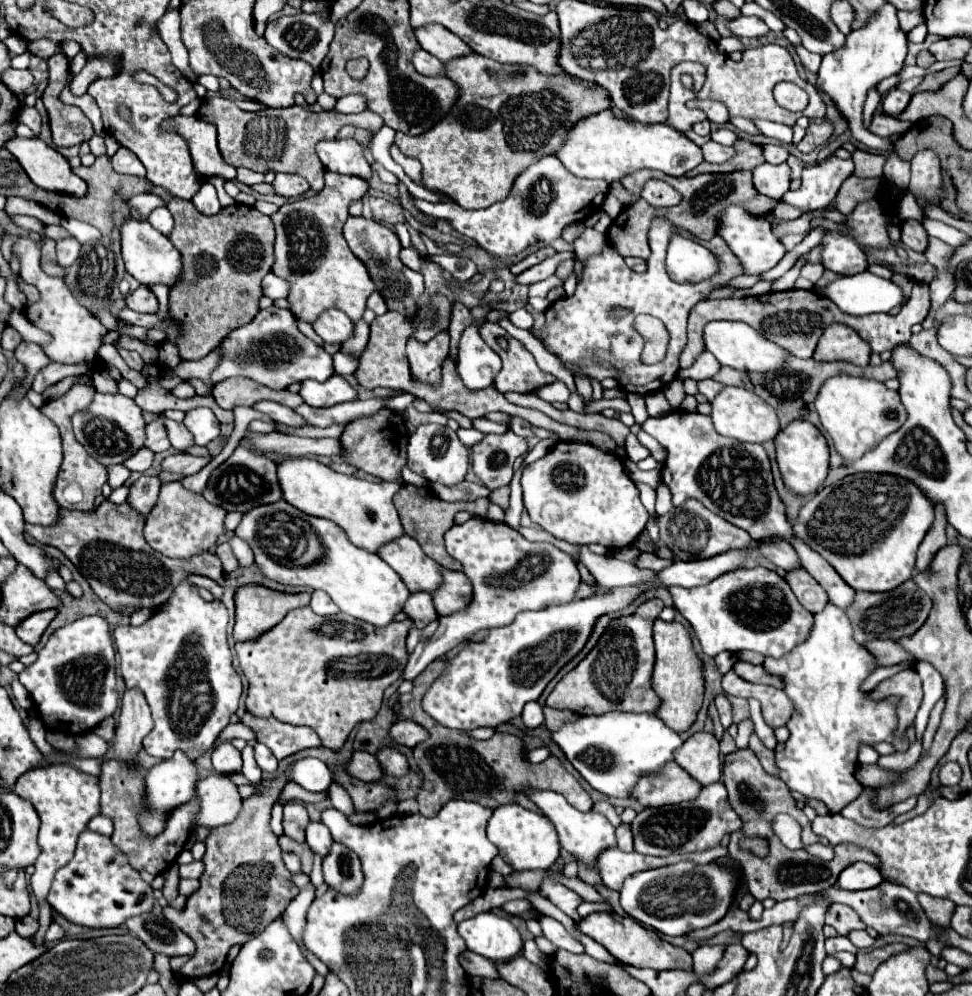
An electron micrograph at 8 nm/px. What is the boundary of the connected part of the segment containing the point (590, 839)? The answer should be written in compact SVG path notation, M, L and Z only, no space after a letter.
M526 789L526 795L528 799L554 823L556 831L558 831L558 837L560 837L560 845L562 849L566 849L568 853L572 853L578 861L584 861L588 863L590 867L596 867L596 857L600 851L608 849L608 847L614 847L616 845L616 835L614 835L614 827L610 825L610 821L600 815L600 813L594 813L594 811L588 811L588 813L582 813L578 809L574 809L566 799L564 795L560 793L552 793L552 791L538 791L538 789Z

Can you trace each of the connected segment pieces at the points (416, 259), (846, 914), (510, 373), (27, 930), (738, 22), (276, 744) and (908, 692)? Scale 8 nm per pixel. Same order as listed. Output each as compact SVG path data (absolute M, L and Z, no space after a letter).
M414 247L402 249L402 251L400 251L400 261L402 261L408 269L414 269L414 271L418 271L420 265L422 265L422 257L420 257L420 253L418 253Z
M834 903L826 913L826 925L832 925L840 937L846 937L854 929L866 929L862 919L858 919L856 911L852 911L848 905Z
M484 323L480 327L480 337L502 357L502 369L494 379L494 387L500 393L516 391L516 393L532 393L552 381L556 381L550 373L544 373L538 365L532 353L526 351L526 347L516 341L514 337L506 337L508 347L502 349L496 341L498 335L492 337L492 331L500 331L500 325L496 323Z
M32 919L32 921L28 921L28 923L16 923L16 931L18 931L20 935L24 935L24 937L36 935L38 929L40 929L40 923L38 923L36 919Z
M736 17L736 19L730 19L726 23L726 27L732 31L734 37L760 37L760 35L766 35L770 29L766 27L766 23L758 17Z
M244 713L242 723L252 727L258 733L258 741L270 747L276 759L284 759L288 755L294 755L302 749L320 747L320 739L316 731L308 727L296 727L288 723L280 723L278 719L260 719L252 713Z
M904 669L898 671L896 675L880 681L872 691L870 697L874 701L882 701L888 697L898 697L898 731L896 731L896 739L892 741L892 745L896 747L896 751L904 751L908 749L910 741L904 739L904 731L914 723L916 711L922 703L922 683L920 677L914 669Z

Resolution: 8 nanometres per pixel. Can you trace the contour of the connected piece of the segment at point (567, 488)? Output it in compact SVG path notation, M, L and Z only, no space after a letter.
M556 443L542 459L524 469L522 491L530 519L568 543L598 543L616 551L630 545L648 521L648 511L622 461L610 451L584 443Z

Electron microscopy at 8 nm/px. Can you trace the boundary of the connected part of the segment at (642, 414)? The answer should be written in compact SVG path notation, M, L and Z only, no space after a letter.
M628 393L628 395L626 395L626 399L628 399L630 407L632 407L632 415L634 415L636 423L642 427L642 423L648 419L648 411L646 411L646 403L644 403L644 397Z

